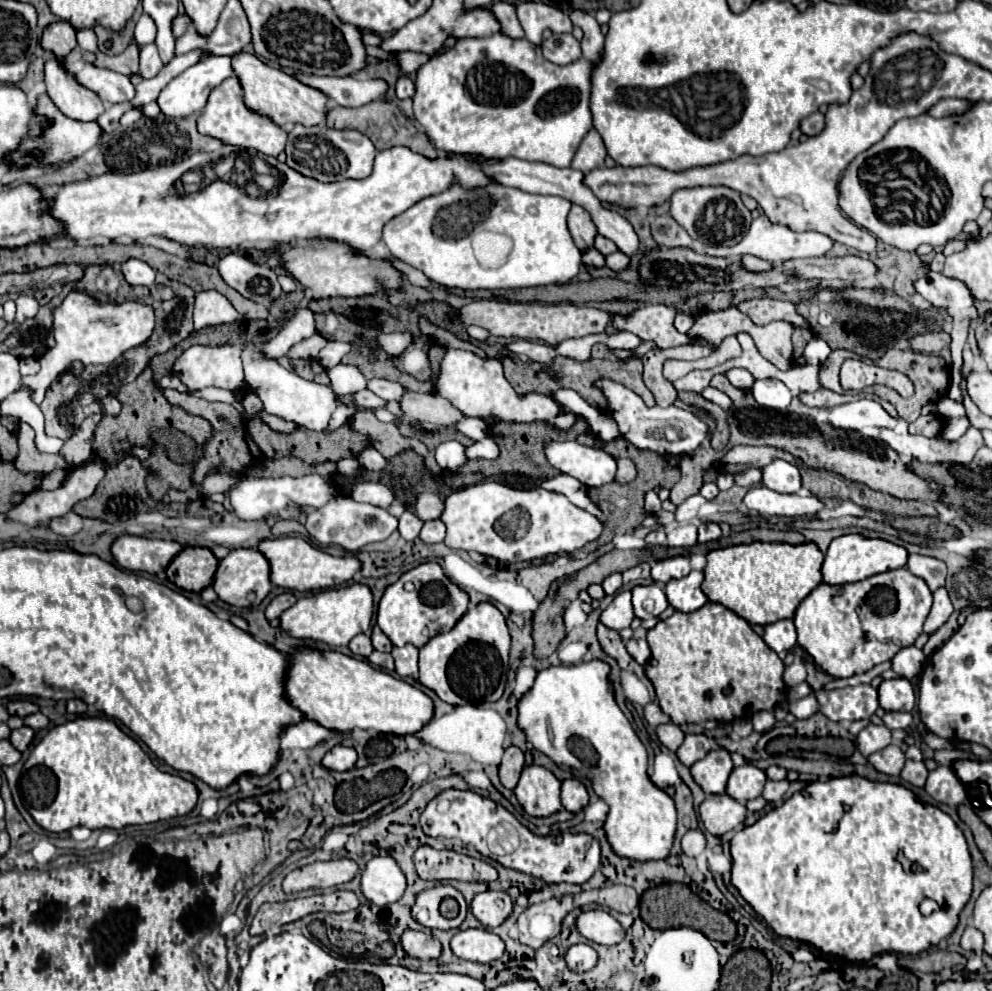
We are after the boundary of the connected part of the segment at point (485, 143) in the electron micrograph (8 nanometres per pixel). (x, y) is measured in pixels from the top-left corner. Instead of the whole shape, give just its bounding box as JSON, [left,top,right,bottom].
[413,10,603,168]

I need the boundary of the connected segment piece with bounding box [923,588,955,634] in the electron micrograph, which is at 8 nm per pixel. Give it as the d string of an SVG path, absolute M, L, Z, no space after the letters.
M939 588L939 590L935 590L933 592L933 606L931 606L931 612L929 612L929 616L927 616L927 620L925 620L925 632L927 634L933 634L937 628L941 628L947 620L949 620L949 616L953 614L953 604L951 604L951 600L949 600L949 594L947 594L947 590L945 588Z

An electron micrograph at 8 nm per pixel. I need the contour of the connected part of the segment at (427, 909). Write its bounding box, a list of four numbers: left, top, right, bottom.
[411,884,469,930]

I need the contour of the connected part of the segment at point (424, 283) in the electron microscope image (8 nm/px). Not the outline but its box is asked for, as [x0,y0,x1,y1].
[389,258,431,290]

